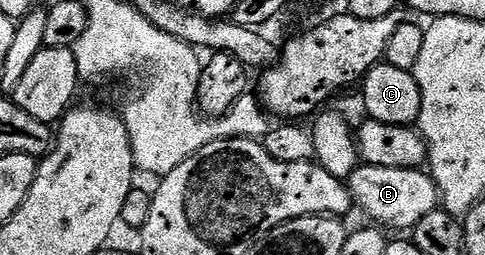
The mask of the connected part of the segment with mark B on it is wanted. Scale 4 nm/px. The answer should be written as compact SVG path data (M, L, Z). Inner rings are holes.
M357 166L346 180L353 204L369 215L373 224L381 228L393 227L396 231L411 232L426 217L426 213L441 206L440 194L427 170L386 169L385 167Z

